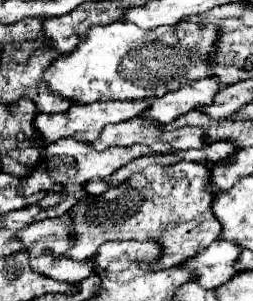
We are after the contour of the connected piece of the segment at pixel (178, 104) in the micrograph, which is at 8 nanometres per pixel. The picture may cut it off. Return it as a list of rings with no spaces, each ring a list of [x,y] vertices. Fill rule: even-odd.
[[[213,77],[201,79],[197,83],[189,83],[189,87],[181,87],[181,91],[163,95],[153,99],[153,107],[145,111],[149,119],[157,119],[159,123],[173,123],[177,115],[185,115],[189,111],[195,111],[197,107],[211,105],[213,97],[219,93],[221,83]]]

